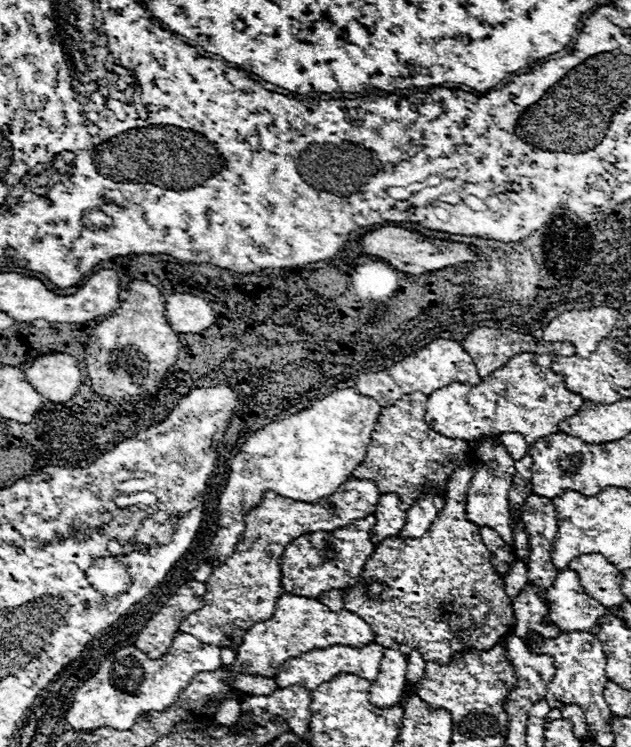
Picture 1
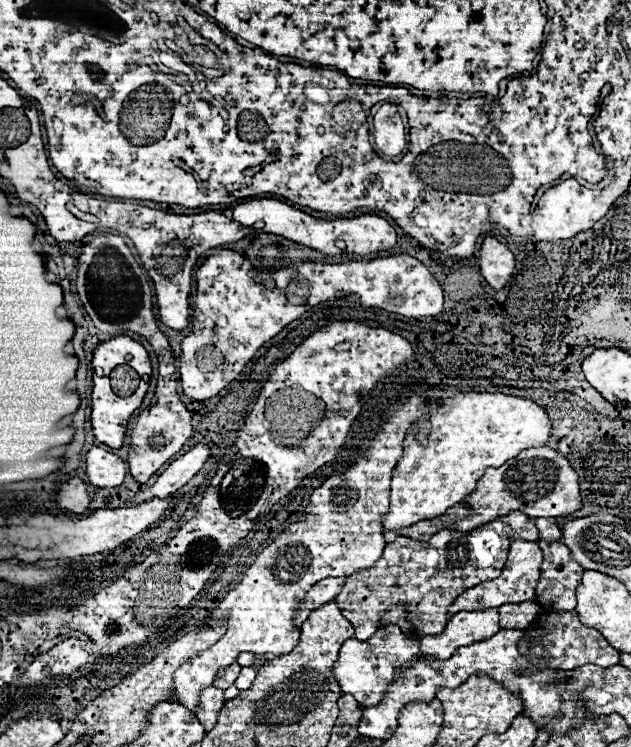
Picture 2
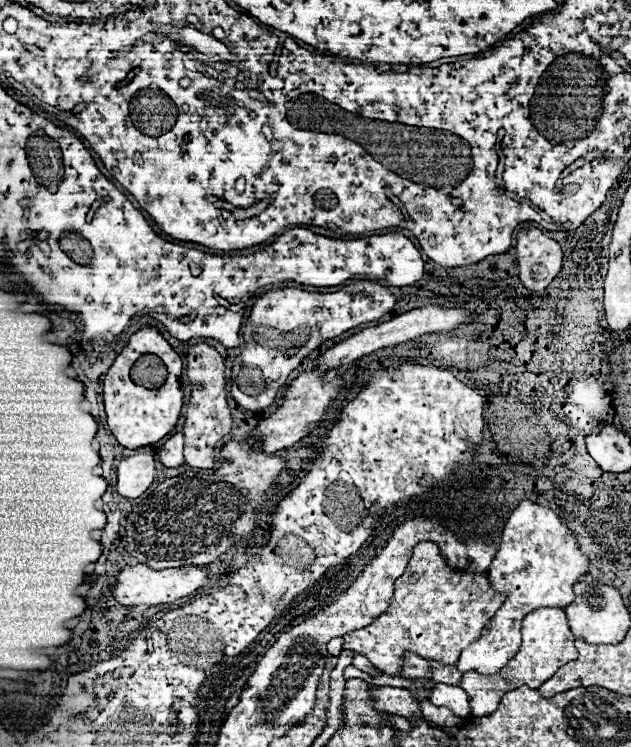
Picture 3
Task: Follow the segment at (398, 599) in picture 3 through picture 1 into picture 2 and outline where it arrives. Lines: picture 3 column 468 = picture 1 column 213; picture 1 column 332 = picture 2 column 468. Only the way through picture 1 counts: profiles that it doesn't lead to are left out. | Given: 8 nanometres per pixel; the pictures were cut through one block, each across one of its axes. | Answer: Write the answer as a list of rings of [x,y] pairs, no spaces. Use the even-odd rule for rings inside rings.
[[[544,446],[536,450],[524,450],[524,454],[518,454],[500,468],[488,468],[476,490],[470,492],[464,502],[448,508],[438,520],[444,524],[444,528],[468,532],[476,526],[506,516],[510,510],[520,510],[530,518],[558,518],[568,516],[580,508],[582,500],[576,470],[562,454]]]

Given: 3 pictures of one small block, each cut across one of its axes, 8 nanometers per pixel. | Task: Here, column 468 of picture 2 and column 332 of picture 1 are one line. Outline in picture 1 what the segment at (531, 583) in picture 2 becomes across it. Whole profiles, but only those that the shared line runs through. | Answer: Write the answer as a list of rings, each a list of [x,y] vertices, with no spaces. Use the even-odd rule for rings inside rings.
[[[328,590],[328,592],[322,592],[320,594],[320,598],[318,598],[320,602],[324,602],[330,610],[344,610],[344,590]]]

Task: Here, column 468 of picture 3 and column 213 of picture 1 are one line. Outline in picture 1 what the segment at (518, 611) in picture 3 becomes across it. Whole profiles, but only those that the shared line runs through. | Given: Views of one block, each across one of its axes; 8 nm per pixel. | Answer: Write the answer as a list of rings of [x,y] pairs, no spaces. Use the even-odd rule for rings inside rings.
[[[178,632],[170,650],[162,658],[148,658],[136,646],[120,648],[102,660],[98,672],[84,682],[74,694],[74,702],[66,712],[66,722],[78,730],[96,730],[96,728],[114,728],[128,730],[138,714],[150,710],[166,710],[178,698],[178,692],[184,690],[190,680],[200,672],[214,672],[222,666],[220,648],[200,642],[192,634]]]

